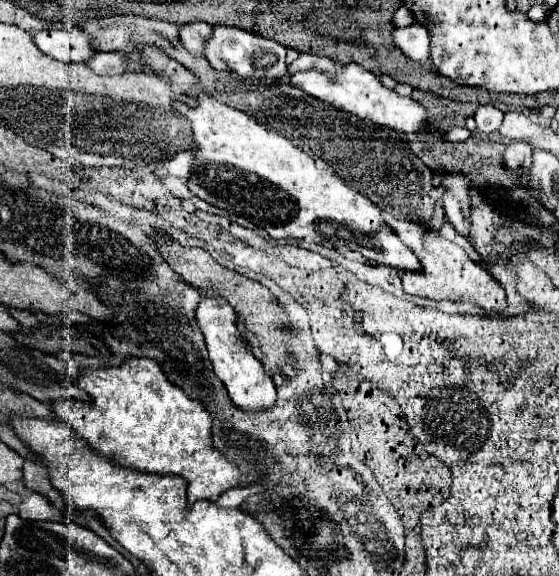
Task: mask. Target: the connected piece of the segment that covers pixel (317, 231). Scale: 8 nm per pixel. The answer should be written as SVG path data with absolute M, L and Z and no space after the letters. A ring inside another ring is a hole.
M146 46L140 50L140 56L156 74L168 76L174 90L184 96L182 102L174 104L174 110L186 116L192 126L196 150L194 174L188 184L198 198L248 218L272 238L308 238L322 246L346 246L384 266L410 272L422 270L414 252L402 244L390 224L384 222L382 210L366 196L352 190L334 172L322 168L286 136L270 132L250 120L248 114L214 100L198 86L190 70L170 60L162 50ZM190 88L204 94L188 94Z

